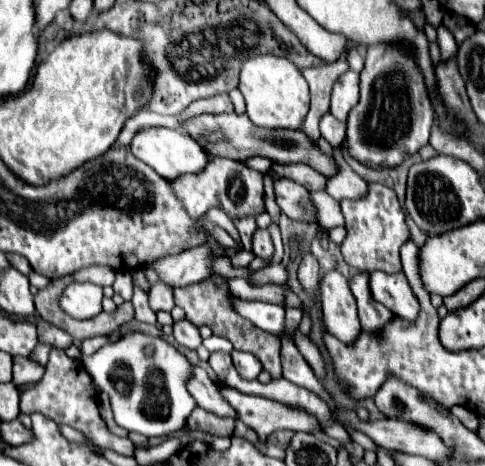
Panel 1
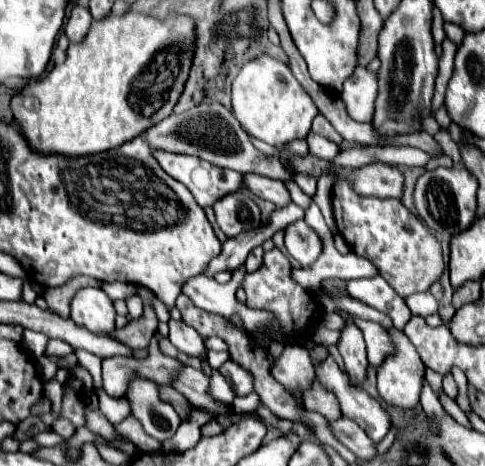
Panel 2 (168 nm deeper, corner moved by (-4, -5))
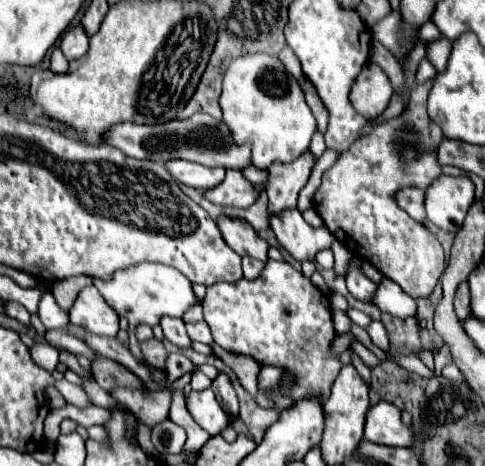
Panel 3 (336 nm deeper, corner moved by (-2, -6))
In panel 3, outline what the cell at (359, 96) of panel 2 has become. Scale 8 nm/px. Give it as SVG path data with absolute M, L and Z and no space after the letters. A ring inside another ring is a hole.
M368 62L350 90L350 102L364 118L376 118L392 98L392 84L378 64Z

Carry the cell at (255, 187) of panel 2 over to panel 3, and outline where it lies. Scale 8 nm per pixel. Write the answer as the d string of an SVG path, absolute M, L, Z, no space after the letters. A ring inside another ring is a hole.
M226 170L226 180L204 192L208 200L212 200L218 206L238 206L238 208L248 208L258 200L258 192L254 190L254 184L244 178L240 170Z

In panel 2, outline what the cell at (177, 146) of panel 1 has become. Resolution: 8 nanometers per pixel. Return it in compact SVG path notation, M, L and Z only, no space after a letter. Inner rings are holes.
M154 151L160 167L184 183L202 207L210 207L220 197L234 193L242 187L242 175L232 169L222 169L192 155L178 155L166 151Z

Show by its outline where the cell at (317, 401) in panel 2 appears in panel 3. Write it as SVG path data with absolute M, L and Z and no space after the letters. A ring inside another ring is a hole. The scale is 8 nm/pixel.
M268 260L262 274L256 280L242 278L238 282L214 284L208 288L202 308L204 308L204 320L208 322L214 342L218 346L222 346L224 350L232 350L236 354L252 356L258 364L276 364L284 372L296 374L298 382L290 390L290 396L294 400L312 396L312 398L322 398L324 402L330 396L334 378L342 368L340 360L330 354L330 342L336 336L332 324L330 300L310 280L306 280L304 274L298 272L294 266L290 266L288 262Z

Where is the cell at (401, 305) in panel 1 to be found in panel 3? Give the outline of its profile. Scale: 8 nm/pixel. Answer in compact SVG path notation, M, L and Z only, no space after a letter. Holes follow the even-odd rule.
M356 264L350 268L350 274L346 274L346 286L348 286L348 292L350 292L354 298L358 298L358 300L362 300L362 302L368 302L368 304L372 304L372 298L374 298L376 288L378 288L374 282L370 282L370 278L366 278L366 276L356 268Z

